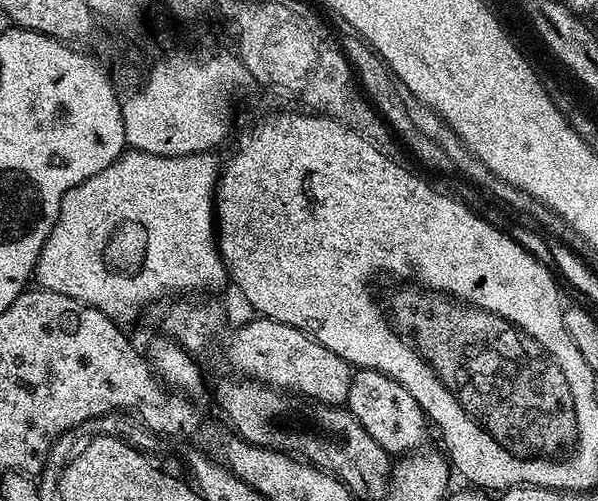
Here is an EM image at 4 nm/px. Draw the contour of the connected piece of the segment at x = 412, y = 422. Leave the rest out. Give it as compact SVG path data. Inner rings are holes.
M356 370L351 377L345 406L359 422L361 429L365 429L365 433L369 433L369 437L373 437L373 441L377 441L377 445L381 445L388 453L418 452L422 448L419 446L427 439L429 420L417 401L413 401L409 389L381 371Z

